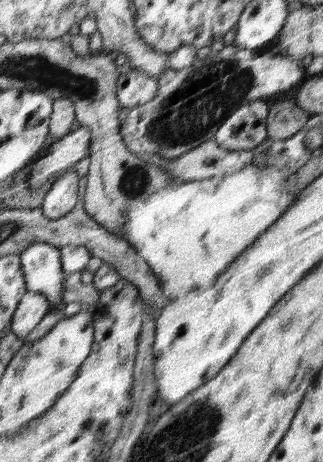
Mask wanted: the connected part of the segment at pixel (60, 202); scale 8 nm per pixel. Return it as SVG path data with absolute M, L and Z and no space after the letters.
M75 171L60 174L41 204L41 212L49 220L66 217L78 202L79 178Z

